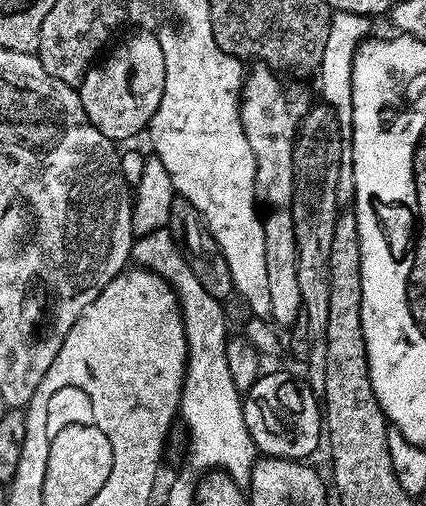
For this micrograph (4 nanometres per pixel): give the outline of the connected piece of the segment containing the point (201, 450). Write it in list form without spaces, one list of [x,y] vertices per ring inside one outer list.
[[[168,228],[138,234],[131,243],[131,261],[140,269],[148,269],[163,277],[173,287],[183,312],[187,340],[187,370],[183,372],[183,398],[179,400],[181,421],[187,424],[191,450],[187,461],[202,471],[223,470],[240,486],[246,486],[259,452],[245,426],[243,395],[233,382],[226,359],[227,313],[224,302],[213,299],[193,275],[187,258],[177,247]]]

